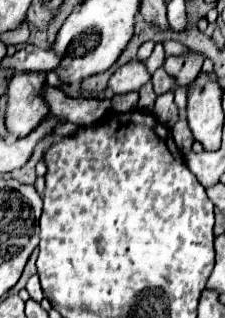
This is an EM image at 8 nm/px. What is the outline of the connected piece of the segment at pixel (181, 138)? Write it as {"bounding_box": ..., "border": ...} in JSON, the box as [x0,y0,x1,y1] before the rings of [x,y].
{"bounding_box":[171,116,195,154],"border":[[[181,116],[181,118],[177,120],[177,124],[171,128],[171,132],[173,132],[175,144],[181,148],[181,152],[183,152],[183,154],[191,152],[195,140],[193,140],[193,132],[191,132],[191,128],[187,126],[187,118],[185,118],[185,116]]]}

